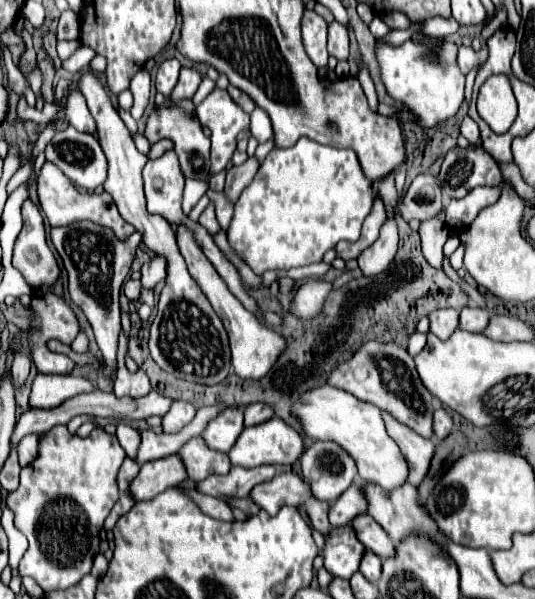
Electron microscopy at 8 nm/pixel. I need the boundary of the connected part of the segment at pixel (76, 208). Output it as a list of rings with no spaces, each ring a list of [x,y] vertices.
[[[46,161],[42,165],[42,169],[38,173],[38,179],[36,179],[36,185],[38,185],[40,207],[42,207],[42,211],[48,217],[52,227],[64,227],[64,225],[70,225],[78,219],[90,219],[90,221],[96,221],[100,225],[108,225],[116,233],[116,237],[120,237],[120,239],[126,239],[136,231],[136,229],[132,229],[130,223],[126,223],[120,217],[120,213],[118,213],[118,209],[116,209],[116,205],[114,205],[114,201],[108,193],[98,195],[98,193],[80,193],[80,191],[76,191],[74,185],[68,181],[68,177],[56,165],[52,165],[50,161]]]

